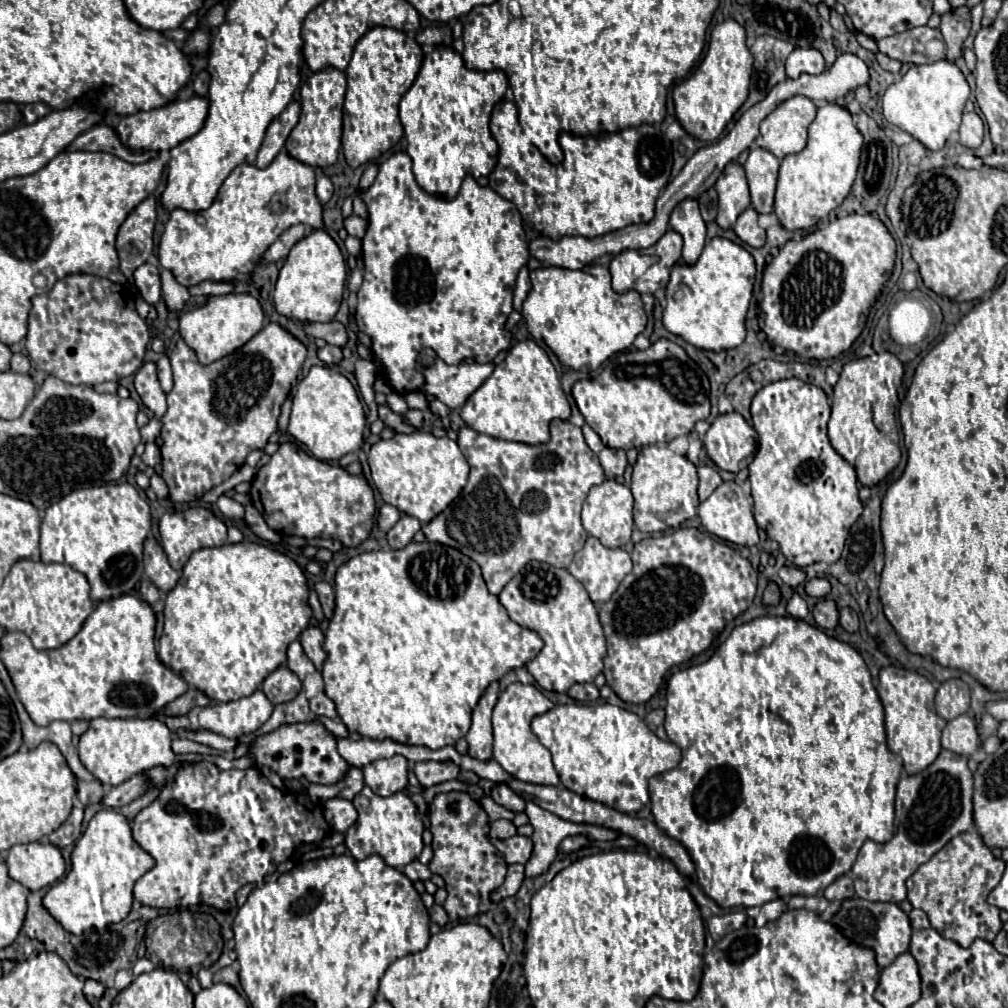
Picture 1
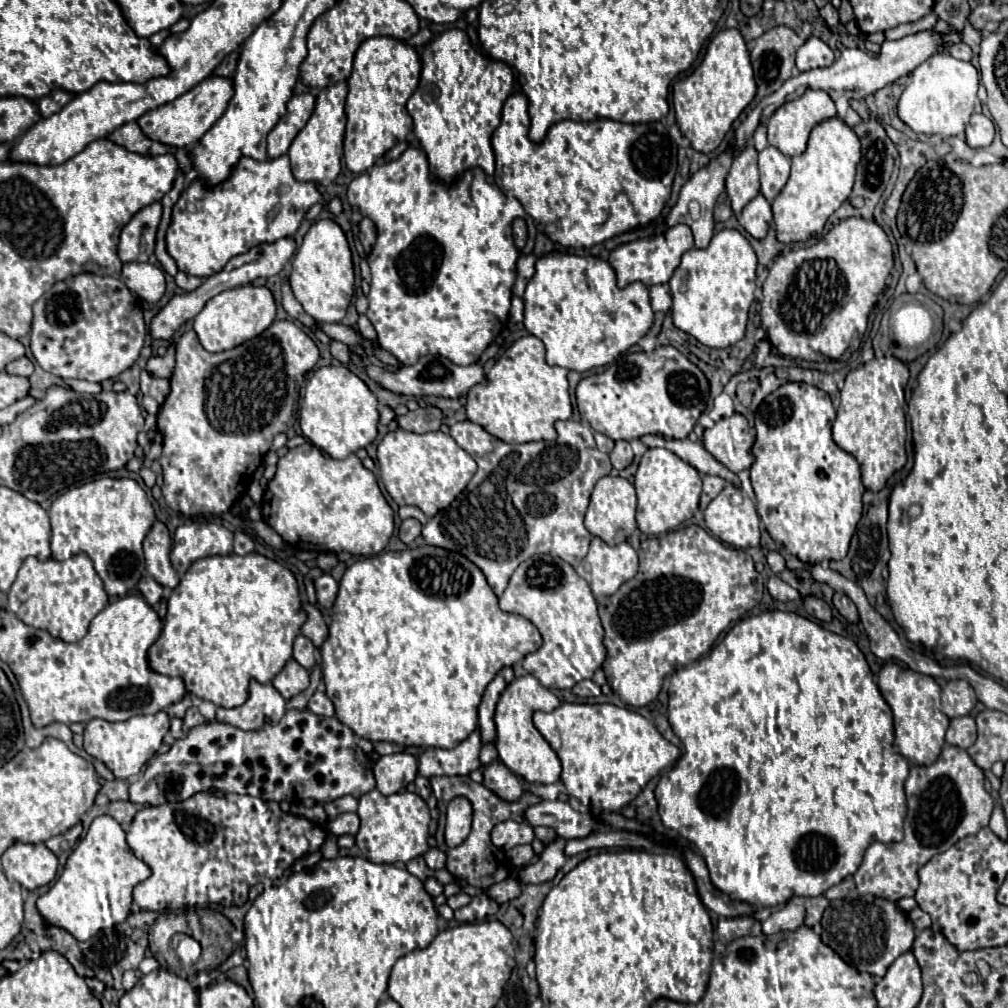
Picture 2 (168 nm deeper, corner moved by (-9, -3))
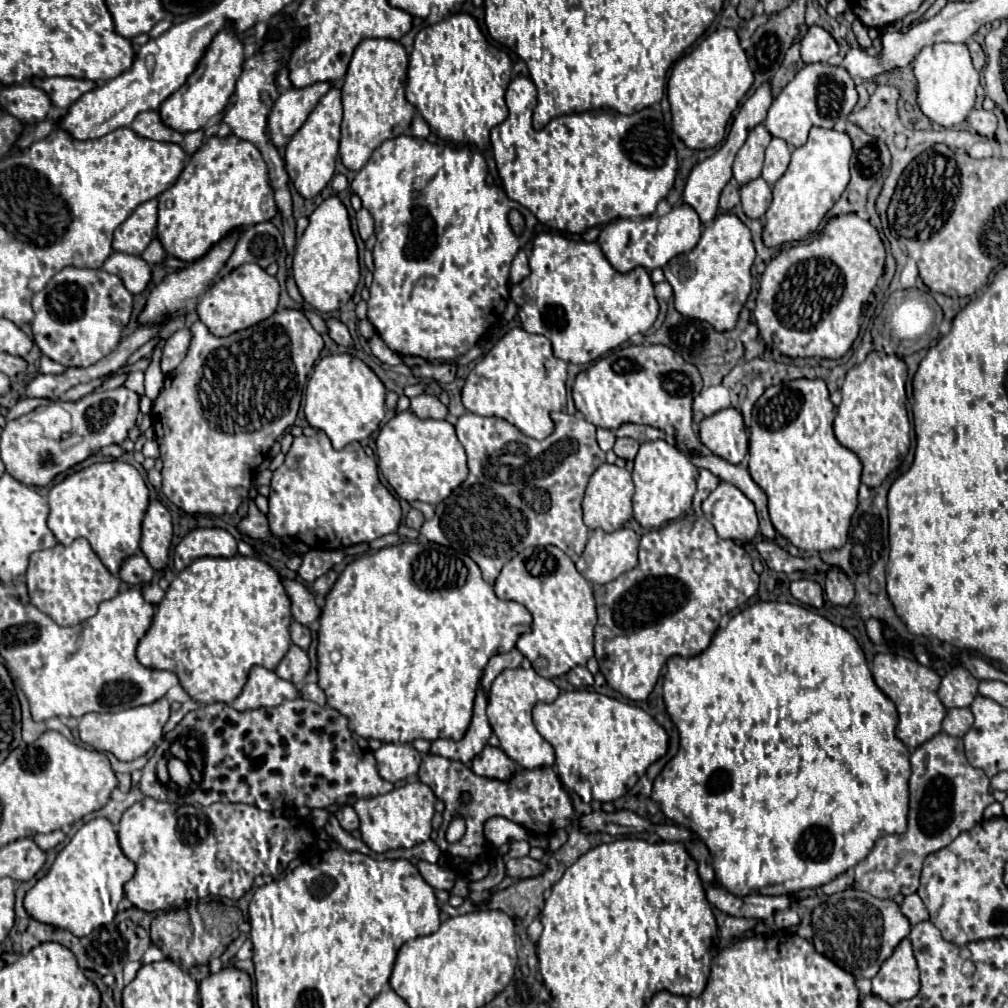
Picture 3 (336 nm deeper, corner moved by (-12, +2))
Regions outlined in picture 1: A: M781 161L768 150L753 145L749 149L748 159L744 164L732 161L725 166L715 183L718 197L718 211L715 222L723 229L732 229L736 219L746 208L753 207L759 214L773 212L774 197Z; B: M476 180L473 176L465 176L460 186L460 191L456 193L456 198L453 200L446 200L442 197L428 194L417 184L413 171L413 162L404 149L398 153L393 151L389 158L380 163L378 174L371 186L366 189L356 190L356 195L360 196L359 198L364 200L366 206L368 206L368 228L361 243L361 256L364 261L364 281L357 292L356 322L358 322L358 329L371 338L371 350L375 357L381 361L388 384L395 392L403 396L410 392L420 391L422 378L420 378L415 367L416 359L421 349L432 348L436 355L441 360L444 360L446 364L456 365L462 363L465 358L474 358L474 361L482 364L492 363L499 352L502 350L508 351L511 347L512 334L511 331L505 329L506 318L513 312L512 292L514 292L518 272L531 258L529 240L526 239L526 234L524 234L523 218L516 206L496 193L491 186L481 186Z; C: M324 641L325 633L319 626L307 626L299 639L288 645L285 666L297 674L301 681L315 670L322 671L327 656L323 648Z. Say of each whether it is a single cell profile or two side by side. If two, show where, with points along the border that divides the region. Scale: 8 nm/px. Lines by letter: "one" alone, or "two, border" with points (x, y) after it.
A: two, border (743, 164), (747, 185), (752, 205)
B: one
C: two, border (299, 639), (303, 652), (315, 669)

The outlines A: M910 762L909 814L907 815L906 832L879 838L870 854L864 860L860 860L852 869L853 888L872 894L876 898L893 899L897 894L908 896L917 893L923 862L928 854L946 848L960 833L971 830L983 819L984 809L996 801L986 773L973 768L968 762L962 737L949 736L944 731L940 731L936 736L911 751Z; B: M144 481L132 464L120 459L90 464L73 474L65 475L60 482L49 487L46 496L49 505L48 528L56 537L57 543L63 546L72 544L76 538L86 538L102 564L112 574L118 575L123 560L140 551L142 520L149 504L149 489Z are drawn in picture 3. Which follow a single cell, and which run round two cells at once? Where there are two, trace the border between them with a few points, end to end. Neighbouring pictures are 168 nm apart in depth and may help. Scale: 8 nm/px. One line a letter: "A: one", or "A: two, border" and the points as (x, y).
A: one
B: one

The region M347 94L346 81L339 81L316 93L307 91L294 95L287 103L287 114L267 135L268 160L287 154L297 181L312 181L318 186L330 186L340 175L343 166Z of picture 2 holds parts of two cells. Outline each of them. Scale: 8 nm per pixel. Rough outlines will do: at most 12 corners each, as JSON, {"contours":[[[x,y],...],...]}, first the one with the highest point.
{"contours":[[[346,81],[316,91],[287,152],[297,181],[330,186],[343,166]],[[313,91],[294,95],[267,135],[268,160],[287,154],[315,108]]]}

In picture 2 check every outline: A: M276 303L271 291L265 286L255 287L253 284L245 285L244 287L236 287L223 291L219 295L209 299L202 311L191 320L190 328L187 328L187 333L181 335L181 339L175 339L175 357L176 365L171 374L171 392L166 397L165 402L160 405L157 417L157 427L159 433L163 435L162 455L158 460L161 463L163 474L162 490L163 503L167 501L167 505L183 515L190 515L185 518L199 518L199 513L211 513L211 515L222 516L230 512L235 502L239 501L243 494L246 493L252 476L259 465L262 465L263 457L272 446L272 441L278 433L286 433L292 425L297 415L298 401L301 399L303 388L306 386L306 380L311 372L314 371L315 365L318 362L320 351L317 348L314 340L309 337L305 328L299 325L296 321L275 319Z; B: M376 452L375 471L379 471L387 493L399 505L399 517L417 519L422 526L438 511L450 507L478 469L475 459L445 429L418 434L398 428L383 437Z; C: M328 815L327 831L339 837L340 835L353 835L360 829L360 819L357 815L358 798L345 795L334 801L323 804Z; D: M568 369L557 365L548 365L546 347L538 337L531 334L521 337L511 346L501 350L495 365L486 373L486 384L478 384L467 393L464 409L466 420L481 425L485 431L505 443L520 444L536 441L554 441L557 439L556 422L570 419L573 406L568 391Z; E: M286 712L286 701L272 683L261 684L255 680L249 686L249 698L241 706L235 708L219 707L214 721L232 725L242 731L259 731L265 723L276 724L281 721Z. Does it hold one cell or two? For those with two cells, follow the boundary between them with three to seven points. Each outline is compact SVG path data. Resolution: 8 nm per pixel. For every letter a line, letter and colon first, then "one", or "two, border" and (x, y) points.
A: two, border (275, 319), (258, 335), (220, 352), (207, 350), (199, 342), (194, 331), (189, 328)
B: two, border (399, 506), (416, 506), (428, 518)
C: two, border (356, 812), (341, 812), (329, 819)
D: one
E: one

